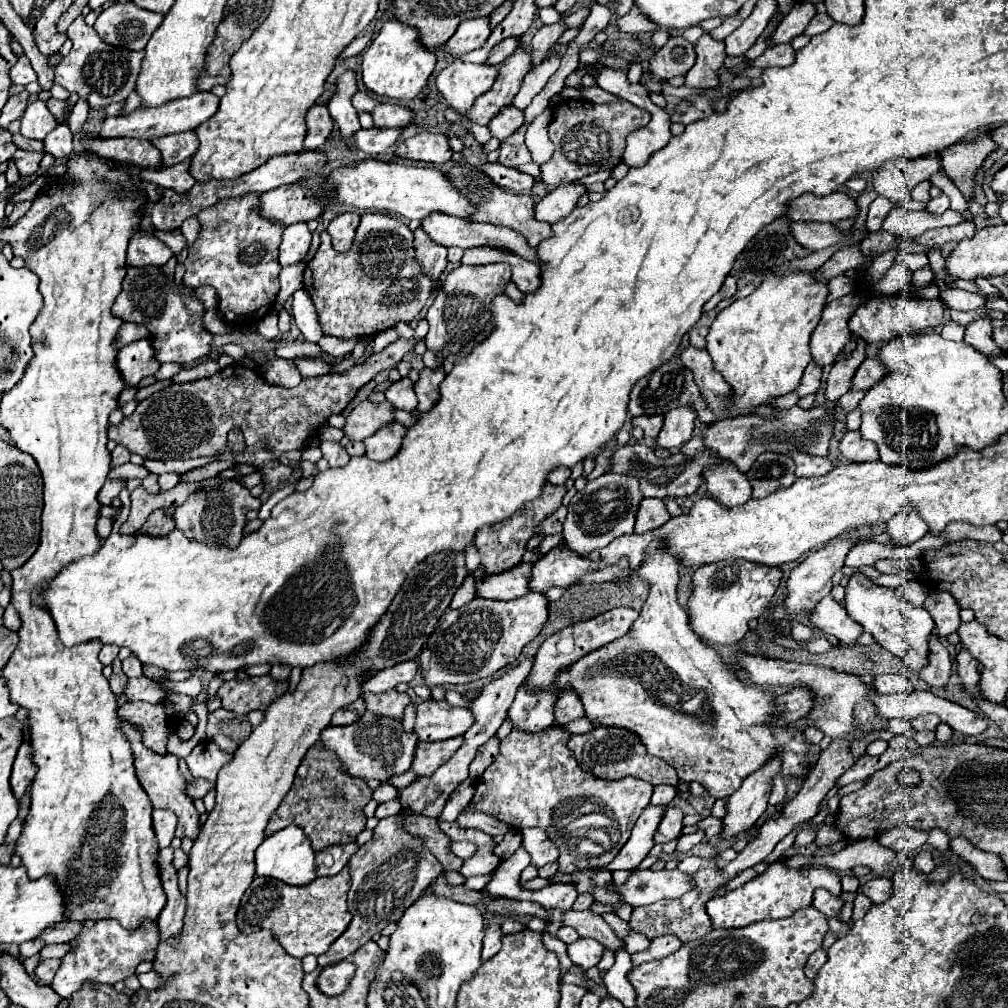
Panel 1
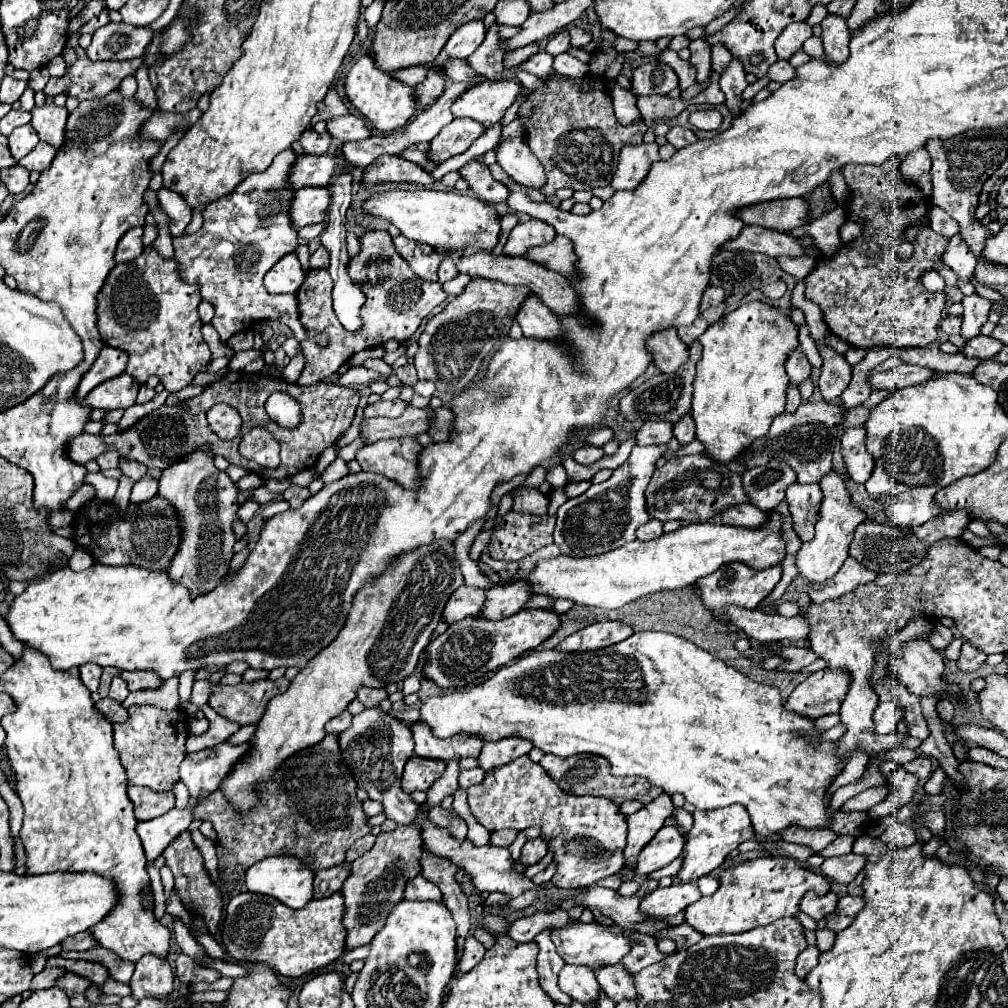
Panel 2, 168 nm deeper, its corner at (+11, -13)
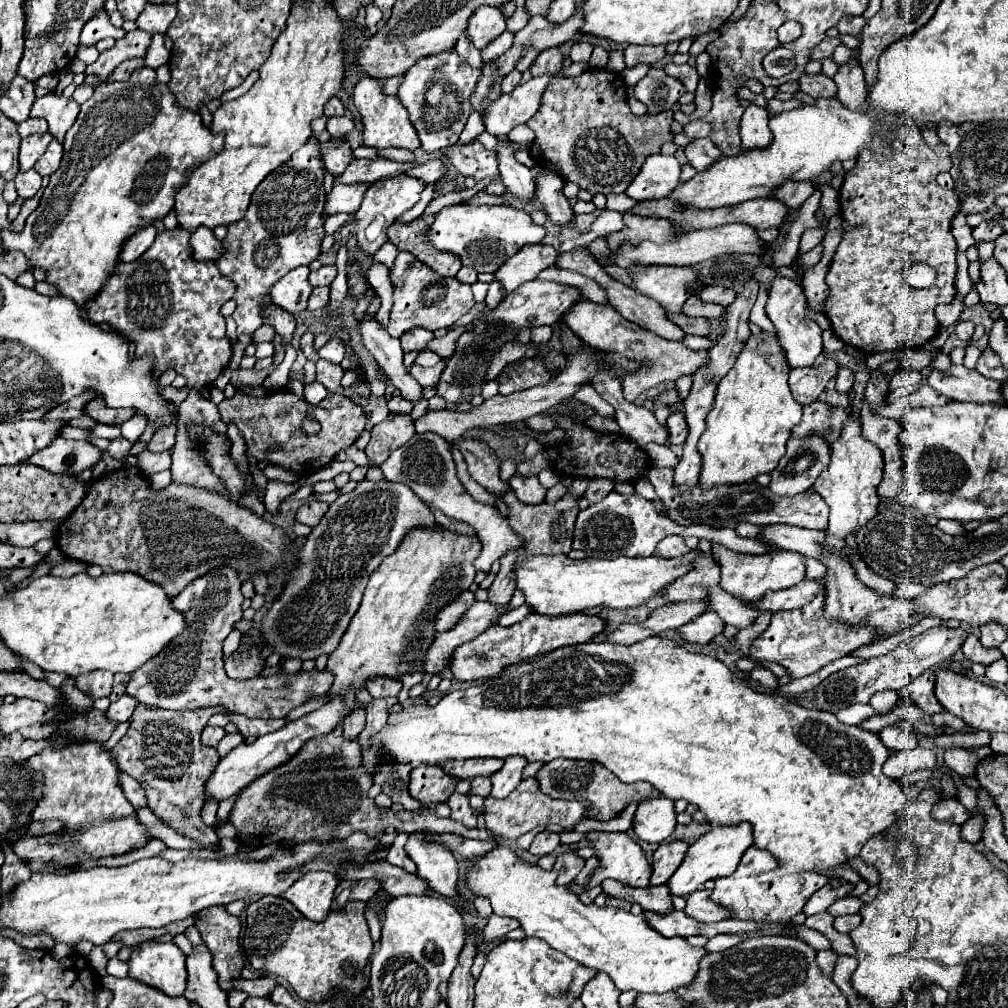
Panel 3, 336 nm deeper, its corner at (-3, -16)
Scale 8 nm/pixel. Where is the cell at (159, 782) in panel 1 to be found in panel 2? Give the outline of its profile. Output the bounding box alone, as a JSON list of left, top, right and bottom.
[163,831,223,933]

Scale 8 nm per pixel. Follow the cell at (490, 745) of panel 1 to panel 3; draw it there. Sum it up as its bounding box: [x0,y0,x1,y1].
[471,778,491,798]

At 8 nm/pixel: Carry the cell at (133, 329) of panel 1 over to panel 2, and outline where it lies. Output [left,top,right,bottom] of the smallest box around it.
[77,345,127,397]

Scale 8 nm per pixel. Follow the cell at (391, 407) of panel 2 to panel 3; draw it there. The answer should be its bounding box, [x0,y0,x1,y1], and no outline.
[365,414,415,464]

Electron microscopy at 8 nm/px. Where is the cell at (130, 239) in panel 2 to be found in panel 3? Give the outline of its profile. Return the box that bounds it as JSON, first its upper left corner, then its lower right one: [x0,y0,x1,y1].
[119,226,157,262]

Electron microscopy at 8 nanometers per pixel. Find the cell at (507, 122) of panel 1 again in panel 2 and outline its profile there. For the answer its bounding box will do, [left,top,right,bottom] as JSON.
[495,137,545,189]

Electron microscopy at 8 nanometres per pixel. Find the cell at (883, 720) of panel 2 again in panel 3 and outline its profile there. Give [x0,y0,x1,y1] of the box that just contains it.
[879,726,917,752]

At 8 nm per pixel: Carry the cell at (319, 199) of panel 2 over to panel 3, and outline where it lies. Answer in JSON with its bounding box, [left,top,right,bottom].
[325,182,371,216]

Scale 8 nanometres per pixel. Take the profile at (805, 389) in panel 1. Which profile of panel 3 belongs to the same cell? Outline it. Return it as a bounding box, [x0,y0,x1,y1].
[765,276,823,368]

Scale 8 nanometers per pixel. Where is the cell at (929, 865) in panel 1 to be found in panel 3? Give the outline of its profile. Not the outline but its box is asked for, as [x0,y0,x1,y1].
[961,812,985,842]

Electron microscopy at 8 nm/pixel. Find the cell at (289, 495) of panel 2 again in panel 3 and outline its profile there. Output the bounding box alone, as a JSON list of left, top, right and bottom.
[297,502,329,526]

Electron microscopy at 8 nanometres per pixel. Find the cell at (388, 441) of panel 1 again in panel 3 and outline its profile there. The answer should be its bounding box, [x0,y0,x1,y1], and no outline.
[381,432,525,574]

